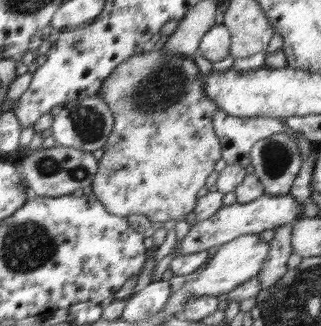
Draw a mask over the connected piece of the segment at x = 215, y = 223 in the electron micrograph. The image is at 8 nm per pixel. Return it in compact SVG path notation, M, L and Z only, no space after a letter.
M264 194L250 203L233 203L229 206L222 206L212 217L204 219L204 221L196 222L190 228L190 231L180 241L175 257L207 251L210 247L221 247L229 241L240 236L259 234L266 229L274 230L280 225L293 224L294 219L300 218L303 213L302 202L298 202L292 194L284 194L282 196L273 196Z

